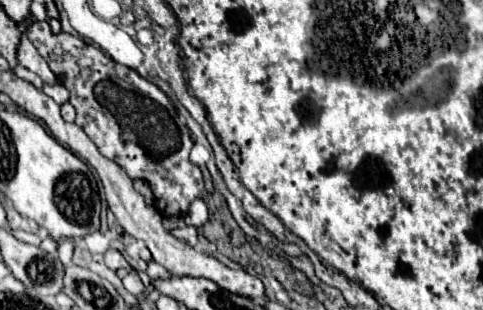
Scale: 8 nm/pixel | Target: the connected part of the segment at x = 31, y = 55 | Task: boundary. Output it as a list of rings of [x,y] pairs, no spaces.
[[[22,36],[22,40],[20,40],[18,60],[20,60],[20,64],[22,64],[24,68],[28,68],[30,72],[38,74],[38,76],[44,80],[44,84],[50,84],[50,86],[52,86],[52,84],[58,84],[58,82],[60,82],[58,76],[52,74],[52,70],[48,68],[46,60],[38,54],[38,50],[30,44],[30,40],[28,40],[26,36]]]

